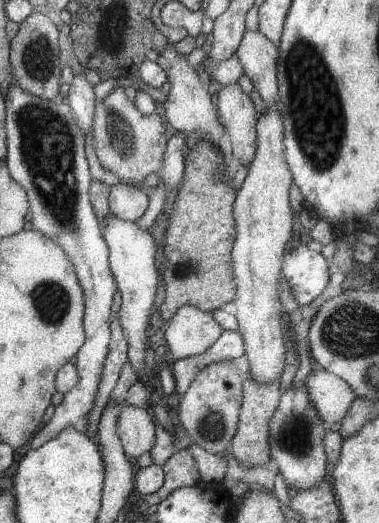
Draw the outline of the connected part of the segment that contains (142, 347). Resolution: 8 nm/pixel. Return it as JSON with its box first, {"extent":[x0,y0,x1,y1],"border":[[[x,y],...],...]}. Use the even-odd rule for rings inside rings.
{"extent":[101,213,159,381],"border":[[[109,213],[102,223],[101,237],[108,247],[109,269],[121,296],[121,304],[116,316],[120,322],[124,340],[128,344],[127,362],[136,374],[136,381],[141,381],[150,376],[154,366],[155,353],[150,348],[146,337],[149,333],[150,309],[159,278],[154,266],[157,246],[150,232],[141,230],[135,222],[120,220]]]}

